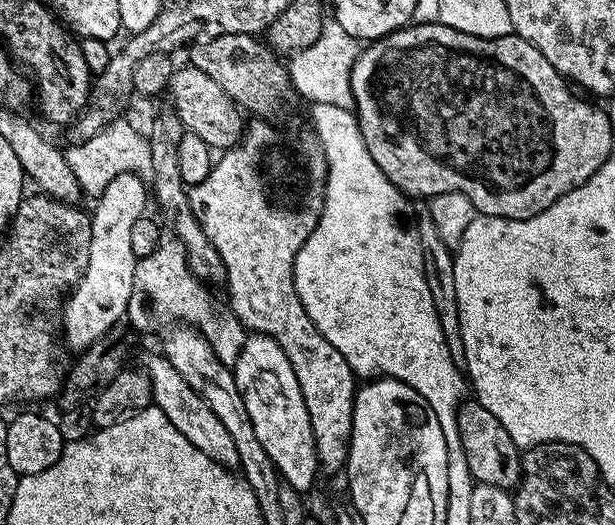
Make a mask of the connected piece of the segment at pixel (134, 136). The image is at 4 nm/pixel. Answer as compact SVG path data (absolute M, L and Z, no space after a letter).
M117 118L107 124L94 138L81 144L72 144L64 152L65 162L78 178L84 194L99 194L105 186L112 182L116 175L130 173L151 173L151 146L148 137L139 132L132 124L127 124L124 118Z

